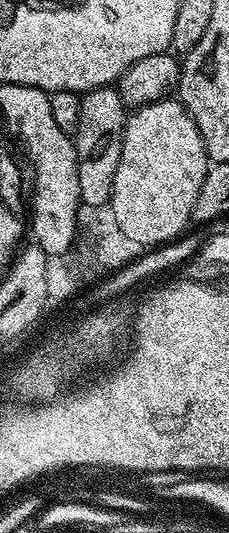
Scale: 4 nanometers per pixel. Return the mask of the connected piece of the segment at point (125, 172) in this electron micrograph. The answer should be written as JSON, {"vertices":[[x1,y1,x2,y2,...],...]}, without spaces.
{"vertices":[[164,99,134,110,128,116,123,132,121,163,117,163,117,175,113,175,113,191,109,202,126,238,133,239,143,247,162,246,178,238,188,228,186,225,192,224,193,203,197,203,197,195,201,195,201,183,205,183,208,168,209,158,201,131,197,131,197,123,182,101]]}

